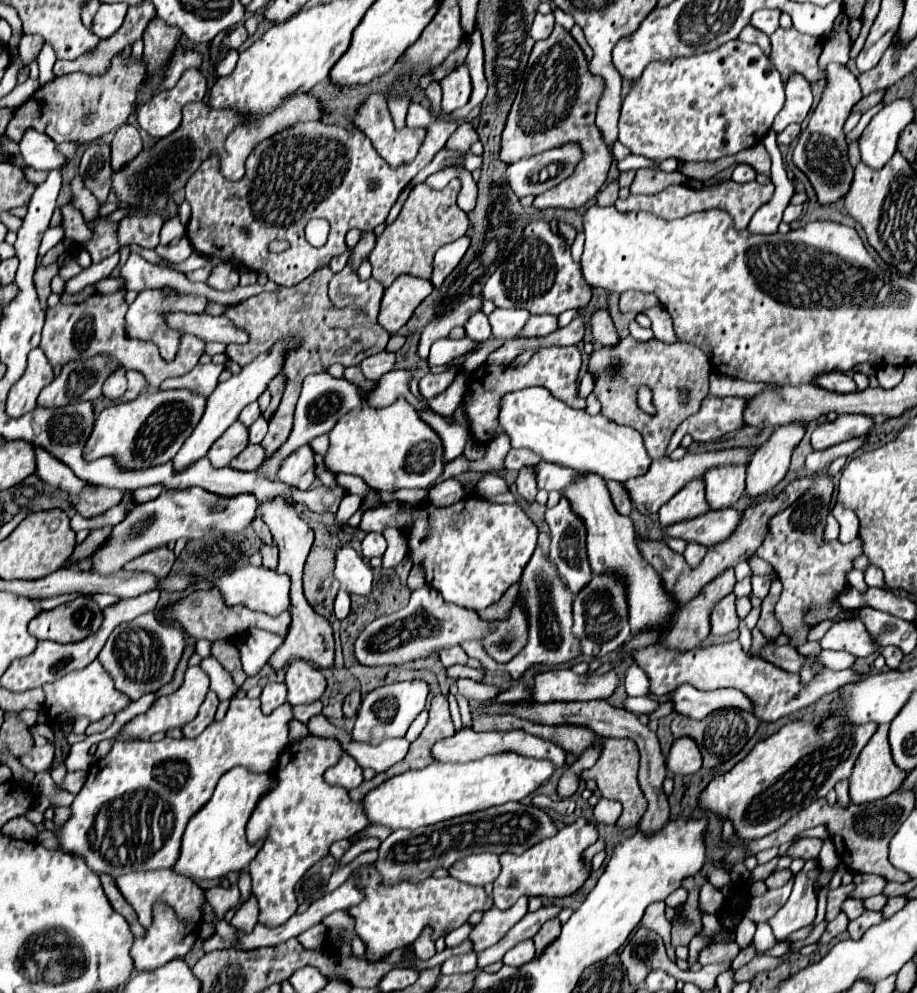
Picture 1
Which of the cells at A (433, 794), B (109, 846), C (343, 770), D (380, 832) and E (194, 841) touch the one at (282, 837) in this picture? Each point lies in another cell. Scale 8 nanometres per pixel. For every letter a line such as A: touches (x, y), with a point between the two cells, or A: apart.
A: touches (363, 811)
B: touches (278, 756)
C: touches (328, 768)
D: touches (361, 830)
E: touches (249, 818)

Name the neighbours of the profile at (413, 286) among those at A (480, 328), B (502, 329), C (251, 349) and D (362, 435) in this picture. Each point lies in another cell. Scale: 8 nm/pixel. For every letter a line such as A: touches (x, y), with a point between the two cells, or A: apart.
A: apart
B: apart
C: touches (378, 313)
D: apart

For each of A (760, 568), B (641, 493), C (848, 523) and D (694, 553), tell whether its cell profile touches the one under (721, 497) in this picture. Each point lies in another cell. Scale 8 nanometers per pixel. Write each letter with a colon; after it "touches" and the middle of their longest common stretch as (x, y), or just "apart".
A: apart
B: touches (723, 466)
C: apart
D: apart

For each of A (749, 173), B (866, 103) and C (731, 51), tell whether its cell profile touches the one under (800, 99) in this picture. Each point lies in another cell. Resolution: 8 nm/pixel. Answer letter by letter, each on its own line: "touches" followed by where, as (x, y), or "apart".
A: apart
B: apart
C: touches (782, 107)

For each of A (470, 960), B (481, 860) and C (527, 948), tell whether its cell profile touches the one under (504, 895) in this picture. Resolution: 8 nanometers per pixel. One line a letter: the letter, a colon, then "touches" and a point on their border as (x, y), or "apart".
A: apart
B: touches (500, 869)
C: apart

